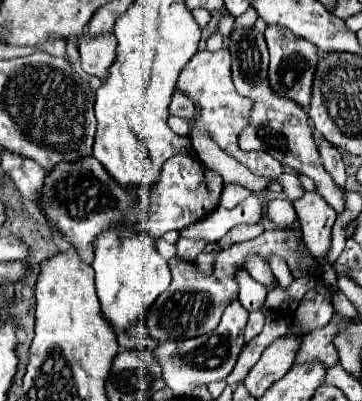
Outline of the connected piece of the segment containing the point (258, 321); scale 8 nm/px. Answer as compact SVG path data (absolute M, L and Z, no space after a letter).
M260 309L250 313L250 317L248 317L248 325L246 325L246 333L244 333L246 341L250 341L252 337L256 337L256 335L262 331L262 327L264 327L264 319L266 319L266 315L264 315Z

